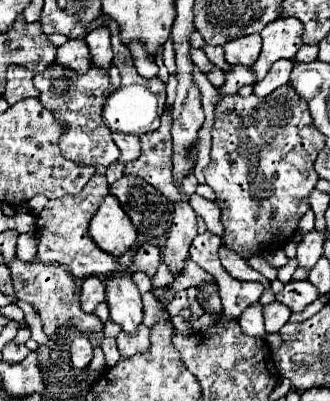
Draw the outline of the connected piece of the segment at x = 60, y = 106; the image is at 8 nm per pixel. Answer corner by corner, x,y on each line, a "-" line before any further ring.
53,64
43,74
35,74
35,88
41,92
41,104
55,114
65,124
65,134
61,136
61,156
77,166
109,166
119,158
119,148
111,140
111,130
103,124
101,112
105,104
103,92
109,88
109,74
101,68
91,68
89,74
77,76
69,68
57,68

